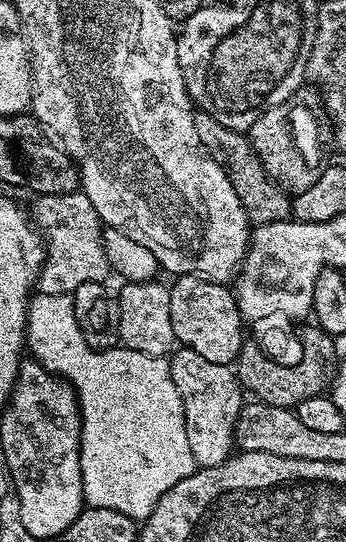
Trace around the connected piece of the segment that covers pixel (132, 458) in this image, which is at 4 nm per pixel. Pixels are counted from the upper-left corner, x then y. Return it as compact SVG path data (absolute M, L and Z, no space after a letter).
M38 292L31 295L26 305L26 348L29 355L38 363L47 368L48 371L62 377L67 384L73 388L78 395L78 409L82 415L82 449L80 450L80 474L82 475L82 498L91 508L103 508L104 510L120 510L120 514L128 514L135 522L144 522L156 510L156 502L160 502L162 495L176 482L188 478L196 470L192 449L188 446L188 430L184 422L184 402L180 398L180 390L176 390L176 382L172 382L172 370L170 361L164 356L149 356L140 354L131 348L115 346L101 350L92 348L84 338L84 334L78 325L78 319L74 313L73 295L57 296L56 294L44 294Z

